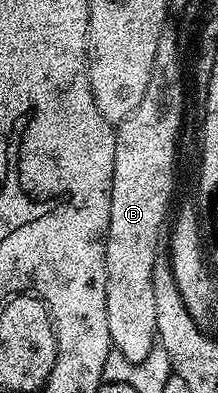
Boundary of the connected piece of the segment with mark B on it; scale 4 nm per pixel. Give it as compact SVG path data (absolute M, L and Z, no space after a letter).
M172 26L161 30L154 66L150 70L150 83L146 95L138 102L126 119L115 125L114 178L110 198L108 237L104 239L106 254L106 322L110 322L110 338L115 351L137 364L146 359L157 347L156 319L154 318L154 266L160 252L160 231L172 204L172 191L176 188L176 139L184 124L184 68L180 65L180 44Z

